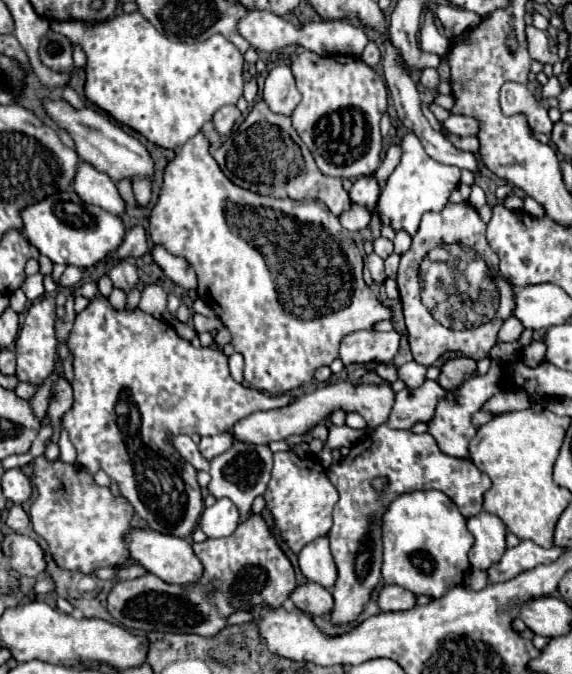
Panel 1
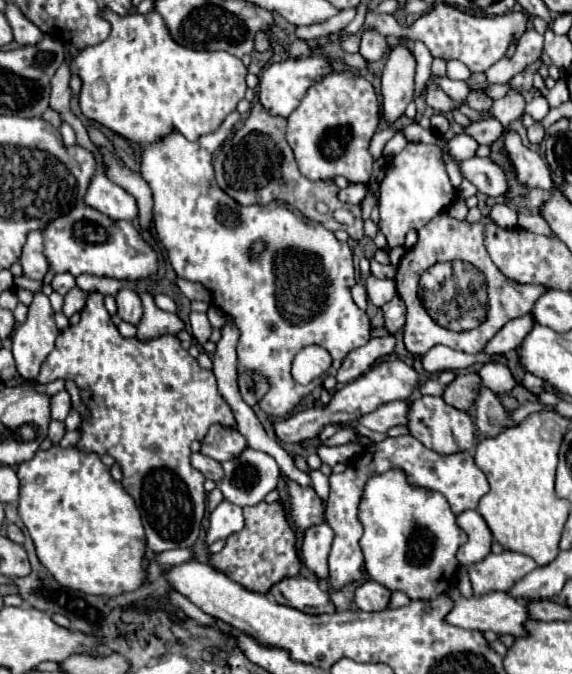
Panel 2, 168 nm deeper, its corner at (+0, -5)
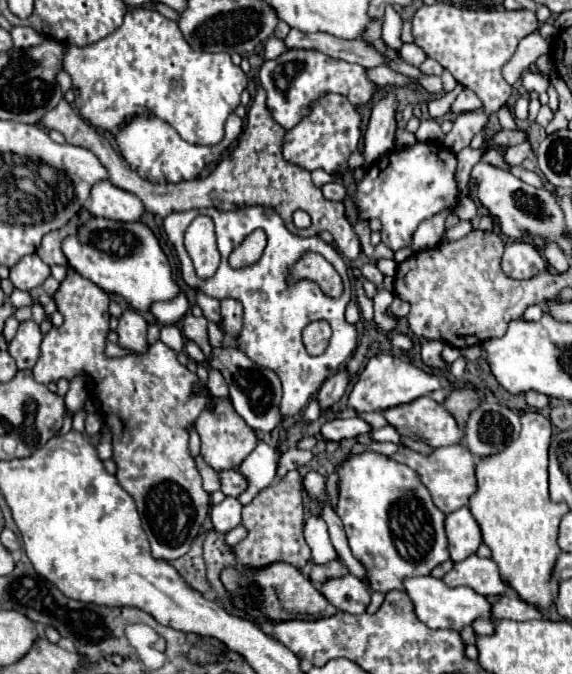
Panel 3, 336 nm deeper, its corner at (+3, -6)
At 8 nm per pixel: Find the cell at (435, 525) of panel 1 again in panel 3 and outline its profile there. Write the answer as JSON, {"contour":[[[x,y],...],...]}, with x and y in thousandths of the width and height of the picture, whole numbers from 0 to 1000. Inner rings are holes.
{"contour":[[[633,671],[594,688],[591,709],[594,709],[594,742],[587,760],[601,774],[601,786],[619,828],[640,843],[640,858],[650,878],[675,881],[682,875],[706,875],[710,858],[748,855],[769,834],[787,828],[783,798],[776,789],[780,763],[759,751],[745,721],[734,715],[724,697],[717,697],[699,685],[682,682],[671,674]]]}

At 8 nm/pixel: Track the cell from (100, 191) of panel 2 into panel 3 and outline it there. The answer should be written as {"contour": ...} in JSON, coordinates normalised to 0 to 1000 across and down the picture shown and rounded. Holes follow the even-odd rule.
{"contour":[[[185,267],[164,273],[157,285],[154,312],[164,320],[210,326],[210,329],[238,329],[252,318],[252,306],[245,294],[238,294],[234,288],[220,282],[196,276]]]}

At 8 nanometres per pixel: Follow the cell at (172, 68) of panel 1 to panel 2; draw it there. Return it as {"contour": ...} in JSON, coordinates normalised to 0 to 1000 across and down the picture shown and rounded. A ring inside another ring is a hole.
{"contour":[[[260,16],[257,22],[226,19],[219,25],[184,19],[184,25],[194,34],[191,55],[173,67],[149,70],[124,91],[124,108],[138,111],[145,120],[138,156],[152,177],[170,180],[180,188],[247,215],[260,215],[299,194],[316,194],[323,206],[344,209],[351,200],[383,191],[390,174],[411,165],[414,153],[428,144],[432,99],[418,85],[393,76],[337,76],[299,61],[285,25],[278,25],[271,16]]]}

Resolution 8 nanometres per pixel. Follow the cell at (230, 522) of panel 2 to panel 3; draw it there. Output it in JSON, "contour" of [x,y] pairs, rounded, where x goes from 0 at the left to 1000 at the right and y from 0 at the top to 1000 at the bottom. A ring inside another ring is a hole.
{"contour":[[[392,739],[385,748],[371,751],[371,757],[367,757],[374,786],[385,789],[385,792],[395,792],[395,789],[409,786],[423,774],[420,763],[423,763],[420,745],[413,739]]]}

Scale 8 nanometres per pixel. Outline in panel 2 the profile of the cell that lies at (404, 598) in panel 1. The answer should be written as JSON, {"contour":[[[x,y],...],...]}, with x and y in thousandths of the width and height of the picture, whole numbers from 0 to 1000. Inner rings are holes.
{"contour":[[[638,862],[621,874],[617,895],[631,907],[670,907],[680,898],[684,877],[656,862]]]}

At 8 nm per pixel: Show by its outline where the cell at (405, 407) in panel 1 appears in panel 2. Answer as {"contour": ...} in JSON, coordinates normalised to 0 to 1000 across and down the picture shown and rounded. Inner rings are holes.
{"contour":[[[687,595],[687,598],[666,601],[663,607],[635,616],[624,628],[631,628],[635,634],[649,639],[673,642],[677,636],[691,631],[712,631],[712,619],[708,619],[712,607],[715,607],[715,595]]]}

